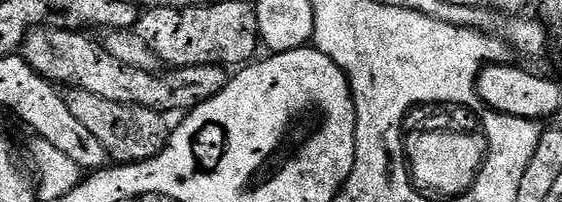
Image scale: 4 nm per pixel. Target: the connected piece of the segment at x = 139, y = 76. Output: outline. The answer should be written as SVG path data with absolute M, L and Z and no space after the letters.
M32 28L27 39L23 41L21 55L29 62L29 66L33 66L33 70L37 70L37 74L41 74L56 86L89 90L89 94L109 98L109 102L136 104L164 114L179 111L182 113L195 108L221 94L221 90L225 90L227 85L228 69L218 64L176 68L167 70L164 76L159 76L160 74L155 72L146 72L121 62L121 58L109 54L102 43L91 36L94 35L86 31Z

